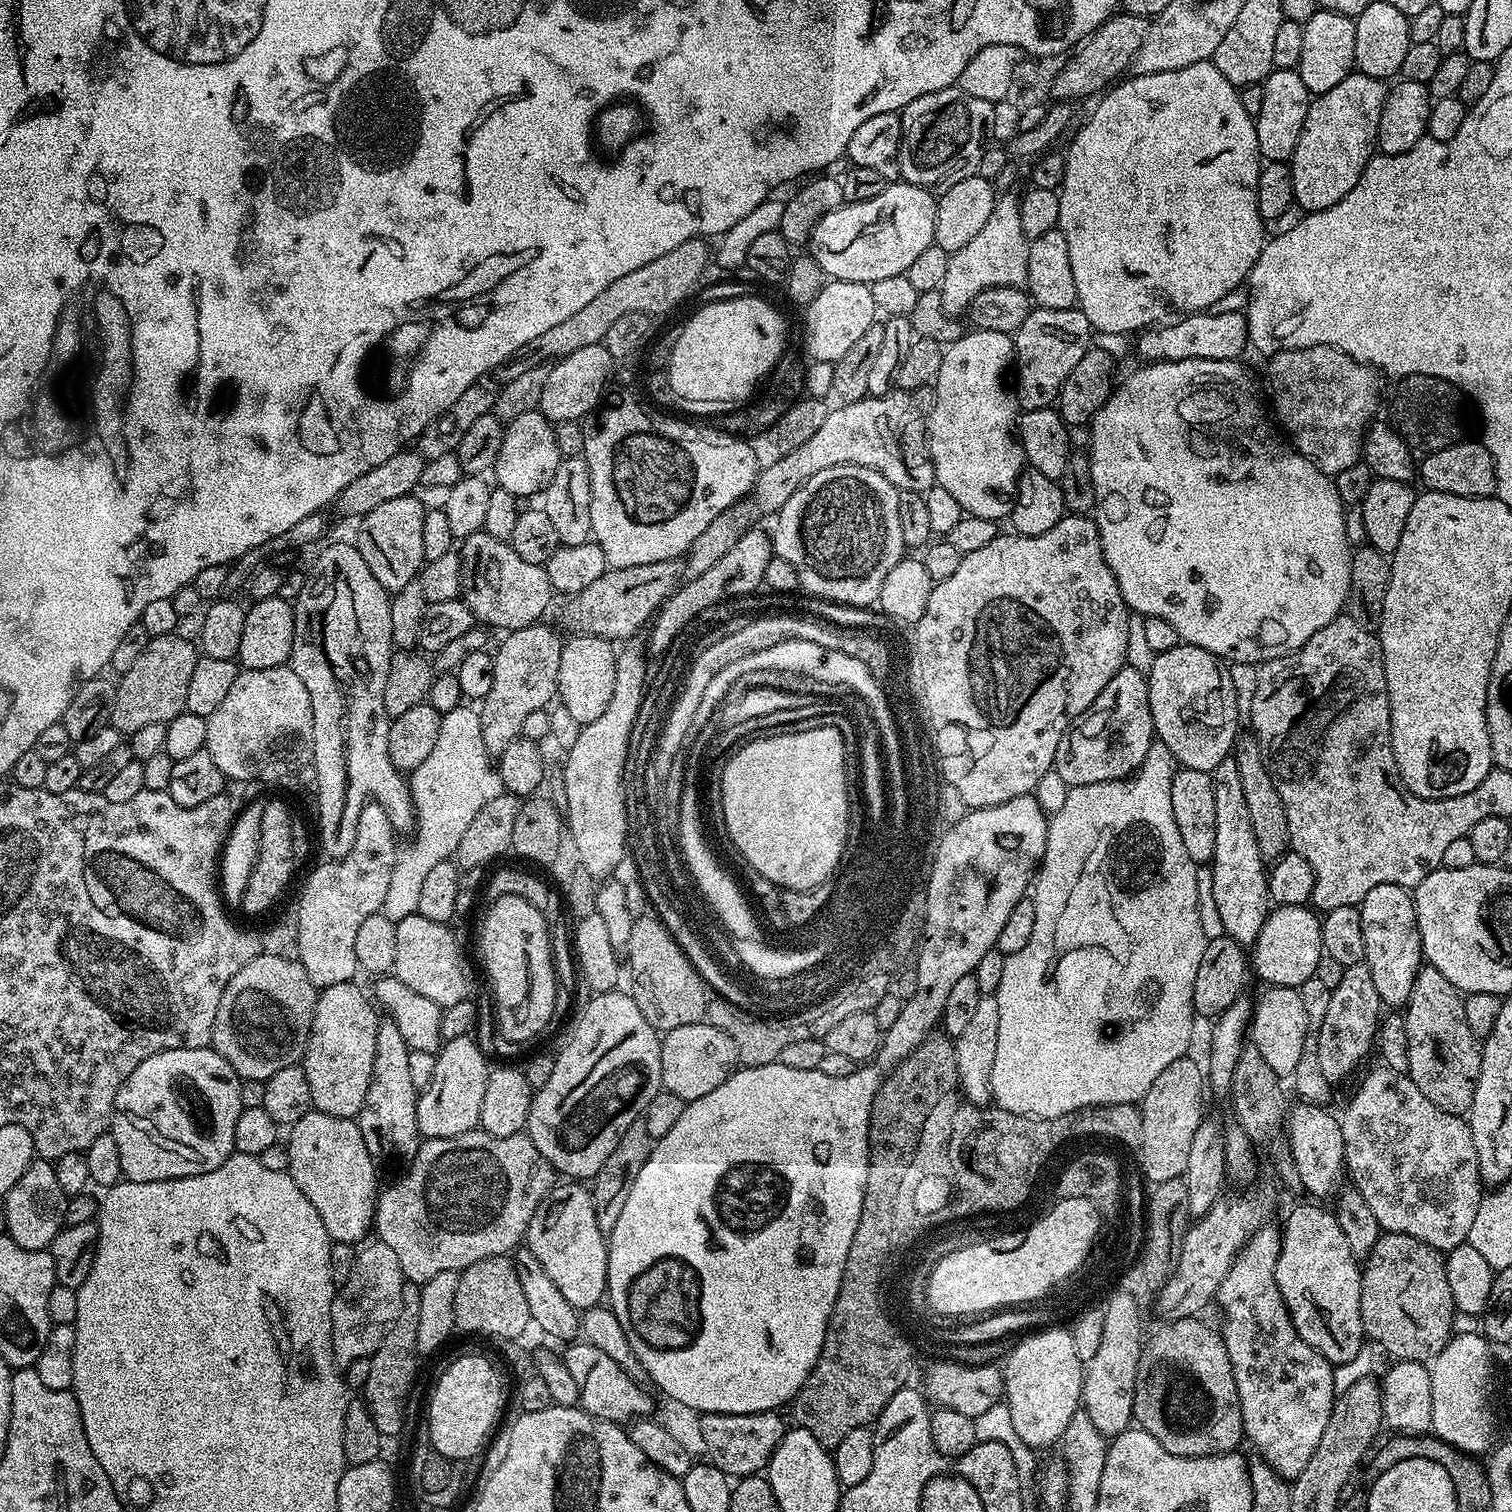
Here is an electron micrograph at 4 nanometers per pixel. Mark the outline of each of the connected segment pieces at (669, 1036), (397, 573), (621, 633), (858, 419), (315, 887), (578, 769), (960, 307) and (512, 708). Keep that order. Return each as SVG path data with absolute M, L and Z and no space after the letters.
M707 1022L678 1026L663 1033L660 1053L662 1054L660 1083L663 1091L674 1094L686 1102L702 1098L702 1094L710 1094L710 1090L718 1090L718 1086L722 1086L722 1082L730 1079L738 1068L734 1042L730 1042L725 1032Z
M416 494L394 498L391 502L382 502L382 506L374 506L359 521L360 533L354 537L354 543L362 558L366 558L366 566L370 566L370 574L378 578L378 582L390 594L402 590L402 586L413 583L420 575L420 569L426 561L422 554L422 522L425 509Z
M676 560L650 562L646 566L609 568L602 578L571 597L564 608L564 620L576 634L597 636L609 642L627 641L640 627L653 619L660 605L676 590L682 580L682 568Z
M893 390L884 396L867 395L858 402L841 403L836 406L840 408L833 407L829 411L826 422L822 422L821 428L807 442L802 442L802 446L798 446L798 450L790 450L790 454L786 454L786 458L780 459L779 462L774 462L774 466L759 469L754 485L754 497L756 496L757 506L764 508L765 514L769 518L775 517L782 510L782 506L786 506L786 502L790 502L792 495L807 480L814 478L814 474L818 474L818 470L830 470L830 466L842 466L843 464L866 466L878 474L882 474L882 478L886 478L886 482L890 482L900 492L918 492L921 494L927 492L928 487L919 481L917 476L912 476L910 470L906 470L906 462L902 458L902 450L900 449L902 441L900 431L907 419L906 408L910 402L912 403L909 393Z
M369 802L356 816L354 846L339 858L328 858L304 880L296 900L297 926L295 955L318 990L349 983L357 975L354 941L362 922L381 911L398 844L390 818L380 804Z
M629 643L623 652L616 655L614 687L610 694L610 703L599 718L581 727L578 738L567 745L568 757L564 760L564 804L566 809L566 832L572 836L572 848L582 868L593 878L608 878L616 872L616 864L625 859L624 843L629 843L630 836L626 832L627 810L625 808L623 774L628 757L628 743L630 734L634 730L634 722L641 719L644 692L648 682L648 669L642 654L643 645Z
M1001 195L996 201L990 222L982 226L972 241L962 250L951 253L946 266L946 278L938 289L944 307L953 314L967 313L974 294L994 286L1024 288L1028 283L1028 245L1030 241L1022 230L1020 196Z
M537 622L507 633L500 649L495 649L494 682L490 694L480 702L478 713L483 730L483 742L489 755L499 756L510 742L519 739L523 719L534 710L545 709L557 695L558 666L562 636L548 622Z

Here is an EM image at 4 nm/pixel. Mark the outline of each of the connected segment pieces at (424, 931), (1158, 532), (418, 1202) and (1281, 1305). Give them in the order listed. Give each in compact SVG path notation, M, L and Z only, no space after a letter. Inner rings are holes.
M415 914L396 922L396 948L392 972L410 990L430 998L441 1010L454 1006L454 1002L469 999L468 980L464 977L464 964L460 961L460 948L448 924L430 922Z
M1210 358L1163 359L1145 363L1140 366L1144 368L1130 373L1121 384L1119 381L1113 387L1110 398L1092 419L1092 441L1086 447L1086 455L1096 495L1096 534L1102 542L1106 566L1110 566L1129 609L1143 617L1166 618L1166 622L1178 630L1183 643L1198 646L1221 661L1259 666L1298 651L1314 638L1314 634L1318 634L1318 630L1322 630L1322 626L1345 611L1354 548L1348 545L1348 524L1344 521L1346 505L1342 498L1338 498L1335 479L1314 466L1314 462L1296 451L1281 435L1266 408L1264 413L1256 397L1256 388L1242 365L1240 360Z
M483 1130L454 1138L425 1139L399 1176L397 1184L390 1185L385 1192L383 1189L376 1197L374 1236L397 1256L405 1281L419 1285L434 1278L434 1274L442 1274L442 1270L461 1273L482 1258L508 1256L520 1248L534 1210L554 1187L552 1165L527 1134L492 1136Z
M1265 1226L1258 1229L1242 1251L1236 1255L1222 1286L1218 1286L1215 1303L1224 1311L1222 1335L1224 1345L1230 1354L1234 1370L1234 1382L1238 1386L1238 1398L1242 1410L1242 1422L1247 1443L1257 1448L1259 1459L1269 1464L1284 1480L1293 1482L1314 1454L1326 1424L1330 1421L1332 1408L1338 1397L1332 1377L1333 1365L1329 1364L1318 1350L1311 1348L1294 1330L1294 1322L1288 1313L1282 1290L1274 1278L1274 1266L1278 1266L1280 1253L1279 1227Z

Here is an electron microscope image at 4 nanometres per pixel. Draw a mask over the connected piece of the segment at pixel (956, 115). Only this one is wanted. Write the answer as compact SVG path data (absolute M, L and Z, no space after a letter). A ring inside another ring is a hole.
M956 86L926 94L907 104L900 118L900 174L903 183L939 194L962 178L977 175L992 119L990 101L971 97Z

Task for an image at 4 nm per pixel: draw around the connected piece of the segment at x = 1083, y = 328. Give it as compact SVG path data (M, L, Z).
M1033 307L1026 322L1022 322L1014 334L1014 399L1023 411L1051 408L1059 401L1062 386L1066 378L1070 378L1070 370L1078 366L1082 354L1086 354L1093 343L1092 331L1086 314L1082 314L1079 307L1066 310Z

